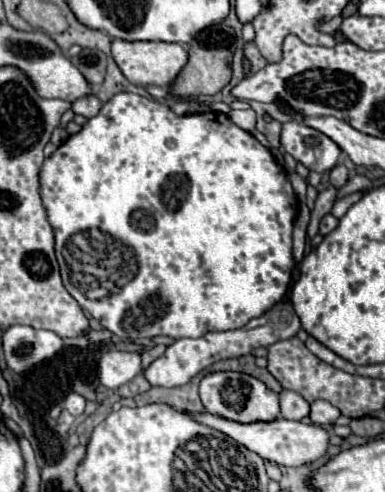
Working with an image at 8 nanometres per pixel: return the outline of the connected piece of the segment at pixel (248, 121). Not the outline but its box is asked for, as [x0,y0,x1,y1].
[229,110,255,132]

